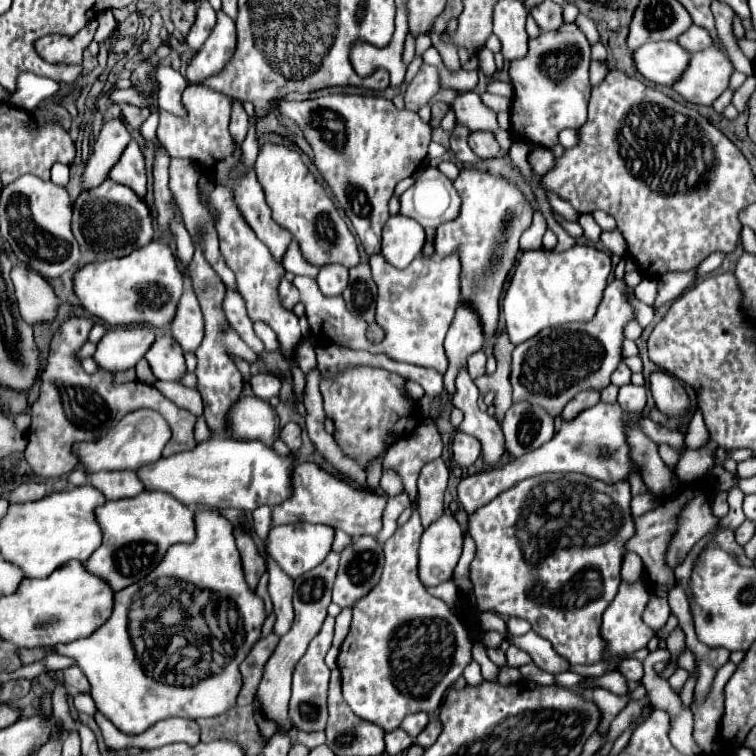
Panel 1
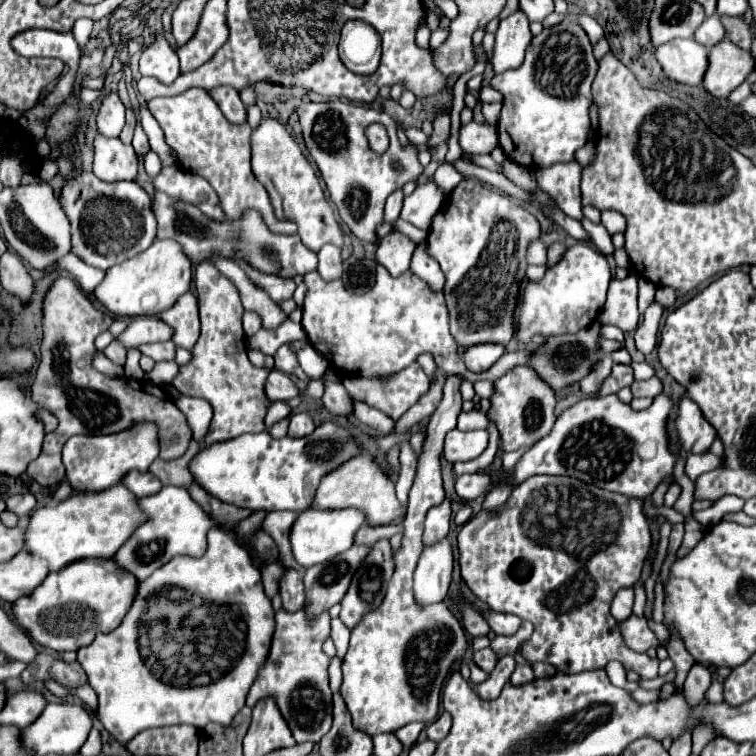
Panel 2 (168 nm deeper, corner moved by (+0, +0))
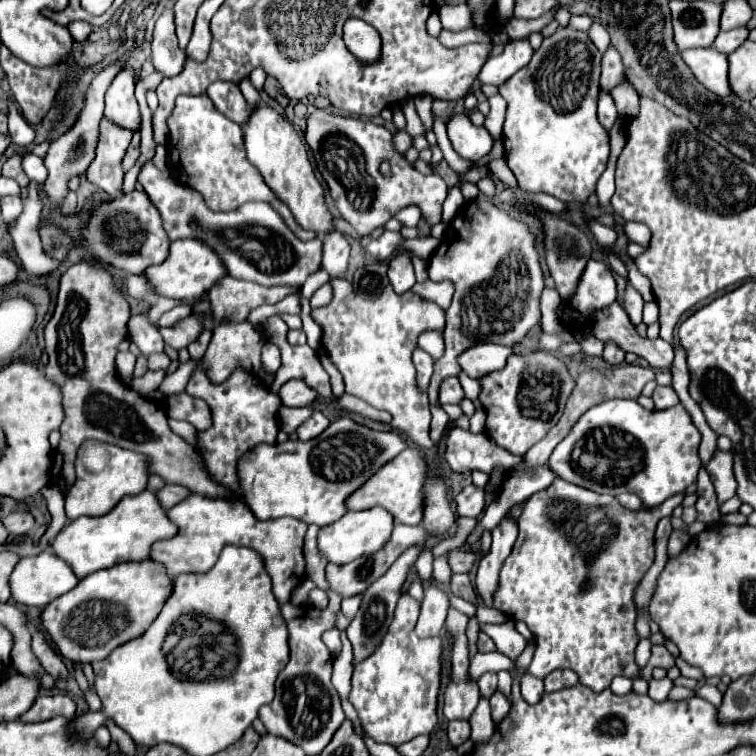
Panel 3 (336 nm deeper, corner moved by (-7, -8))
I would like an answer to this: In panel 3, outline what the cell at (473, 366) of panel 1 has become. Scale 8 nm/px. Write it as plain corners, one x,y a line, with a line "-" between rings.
480,342
480,344
474,344
472,348
464,350
458,356
458,364
470,378
478,380
484,374
490,374
492,370
500,370
500,366
504,366
508,354
512,354
512,352
514,350
510,346

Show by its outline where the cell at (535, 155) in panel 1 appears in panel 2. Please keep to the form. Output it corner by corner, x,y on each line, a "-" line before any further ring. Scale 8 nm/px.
559,162
547,168
539,168
535,170
535,178
537,184
543,192
547,192
549,196
555,198
557,206
571,218
581,220
581,192
579,192
579,184
581,184
581,166
573,162

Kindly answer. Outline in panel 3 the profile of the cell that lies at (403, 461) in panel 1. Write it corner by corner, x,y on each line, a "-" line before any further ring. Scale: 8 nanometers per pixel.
430,404
430,412
432,412
430,438
432,438
434,442
438,442
440,436
442,436
442,432
444,432
444,428
446,428
446,424
448,424
450,420
448,420
448,414
446,414
440,406
436,406
436,404

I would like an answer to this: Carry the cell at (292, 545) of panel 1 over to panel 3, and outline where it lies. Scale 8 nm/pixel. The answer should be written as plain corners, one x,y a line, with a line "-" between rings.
384,508
348,512
338,522
334,522
330,526
324,526
320,530
318,548
328,558
328,562
346,564
346,562
352,562
352,560
356,560
360,556
370,556
370,554
378,552
390,540
392,528
394,528
394,516
388,510
384,510

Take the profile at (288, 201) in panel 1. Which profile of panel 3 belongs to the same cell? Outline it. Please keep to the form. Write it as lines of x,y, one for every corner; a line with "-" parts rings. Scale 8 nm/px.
260,102
254,110
250,110
250,116
244,124
244,142
248,160
260,170
264,182
274,190
274,194
290,208
300,226
316,230
318,238
322,238
328,230
334,230
332,216
324,202
324,188
314,176
306,146
294,126
282,114

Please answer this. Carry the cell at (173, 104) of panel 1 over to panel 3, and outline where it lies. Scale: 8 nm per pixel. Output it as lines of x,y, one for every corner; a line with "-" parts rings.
166,8
156,20
154,40
152,40
152,62
164,76
176,76
184,68
186,54
180,50
174,34
174,12

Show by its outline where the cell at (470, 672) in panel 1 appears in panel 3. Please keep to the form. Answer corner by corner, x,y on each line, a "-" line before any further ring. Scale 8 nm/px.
496,692
496,694
490,698
490,708
492,708
492,720
494,720
494,724
498,724
498,722
502,722
502,718
508,714
510,704
508,704
508,700
506,700
504,694

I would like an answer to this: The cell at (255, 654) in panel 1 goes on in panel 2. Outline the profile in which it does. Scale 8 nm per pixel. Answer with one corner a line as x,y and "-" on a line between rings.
279,610
275,614
275,622
277,628
271,648
265,664
259,668
257,680
249,690
247,706
253,708
261,696
273,694
293,732
293,738
297,742
319,742
331,728
331,688
327,676
329,656
321,648
331,634
331,618
325,612
315,622
307,622
303,610
295,614

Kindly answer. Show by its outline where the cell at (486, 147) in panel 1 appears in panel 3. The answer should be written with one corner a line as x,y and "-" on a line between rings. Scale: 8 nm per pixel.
452,114
446,122
448,128
448,140
452,142
452,148
458,156
464,160
480,160
492,150
492,136
486,128
478,128
470,122
466,114

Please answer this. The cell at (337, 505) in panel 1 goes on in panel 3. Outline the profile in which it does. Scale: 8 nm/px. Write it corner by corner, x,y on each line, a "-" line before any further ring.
406,448
402,454
398,454
376,478
370,478
352,498
348,498
348,508
350,510
368,510
374,506
382,506
388,512
394,514
396,522
400,524
410,524
416,526
422,522
424,516
424,484
428,482
428,464
426,464
426,454
420,448

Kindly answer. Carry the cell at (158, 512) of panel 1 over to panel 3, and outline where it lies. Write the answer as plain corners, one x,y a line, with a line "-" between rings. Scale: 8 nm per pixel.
192,494
188,502
180,502
180,506
174,506
168,510
168,516
178,524
180,532
170,540
160,540
156,546
152,546
152,560
166,566
168,574
172,578
180,574
204,574
208,572
222,548
226,544
234,546
248,546
260,552
266,560
266,570
272,576
274,584
274,596
280,604
290,602
292,590
304,580
304,534
308,524
292,520
292,518
280,518
280,520
256,520
252,510
244,504
240,496
236,498
208,498
202,494

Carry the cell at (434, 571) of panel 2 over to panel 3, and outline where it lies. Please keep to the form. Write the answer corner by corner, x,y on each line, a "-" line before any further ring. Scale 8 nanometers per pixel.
430,586
424,590
424,602
420,608
420,618
416,624
416,636
418,638
432,638
440,636
440,630
446,622
448,612
448,596
438,590
436,586

